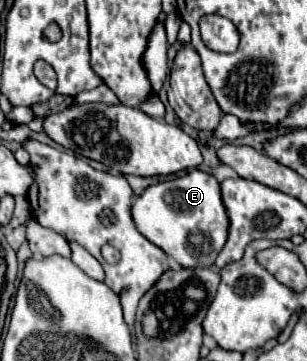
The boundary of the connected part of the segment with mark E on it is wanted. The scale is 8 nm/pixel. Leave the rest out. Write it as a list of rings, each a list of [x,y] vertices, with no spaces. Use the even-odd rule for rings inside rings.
[[[199,169],[151,185],[135,199],[131,213],[139,233],[185,269],[211,267],[229,235],[229,217],[221,199],[219,181]]]

